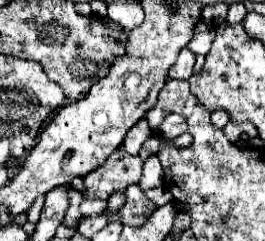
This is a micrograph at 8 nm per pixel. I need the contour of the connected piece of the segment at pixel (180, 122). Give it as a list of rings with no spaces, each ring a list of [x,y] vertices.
[[[176,113],[166,115],[166,119],[164,119],[164,123],[160,125],[160,129],[162,129],[162,135],[164,135],[166,139],[176,139],[176,137],[180,137],[182,133],[186,133],[184,117],[182,117],[182,115],[176,115]]]

